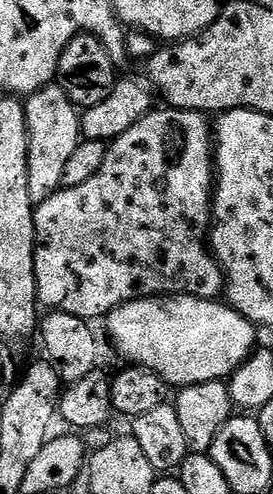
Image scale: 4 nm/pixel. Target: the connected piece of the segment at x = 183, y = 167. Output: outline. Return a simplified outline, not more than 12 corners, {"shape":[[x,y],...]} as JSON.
{"shape":[[152,109],[35,208],[48,311],[218,299],[213,126]]}

